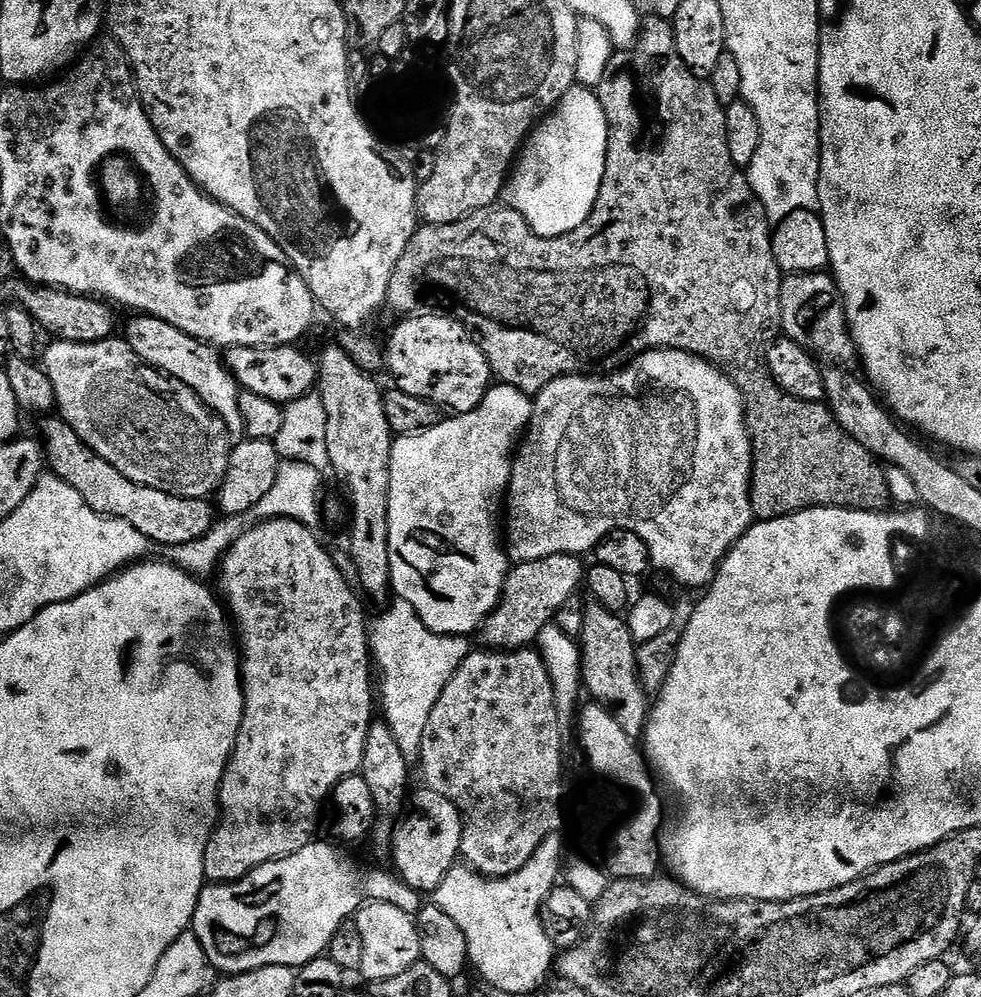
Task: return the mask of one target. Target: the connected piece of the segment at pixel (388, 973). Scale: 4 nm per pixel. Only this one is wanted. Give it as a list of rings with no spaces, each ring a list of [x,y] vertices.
[[[368,902],[354,917],[358,931],[362,934],[362,966],[359,970],[365,981],[394,978],[410,970],[421,957],[420,936],[417,921],[406,910],[386,902]]]

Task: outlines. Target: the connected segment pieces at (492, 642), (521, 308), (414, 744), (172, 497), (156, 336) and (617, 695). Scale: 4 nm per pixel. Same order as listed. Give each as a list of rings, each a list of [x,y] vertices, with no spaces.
[[[554,554],[550,558],[538,558],[534,562],[517,564],[504,581],[500,603],[482,625],[484,640],[492,650],[515,650],[529,647],[545,626],[553,623],[558,606],[566,598],[577,595],[576,587],[586,580],[586,564],[579,556]]]
[[[649,15],[641,23],[636,43],[627,50],[615,53],[601,82],[598,95],[602,110],[608,119],[608,153],[606,170],[598,198],[582,226],[561,236],[540,236],[518,214],[518,210],[508,202],[497,202],[482,210],[474,210],[466,218],[449,224],[424,224],[417,227],[410,238],[394,274],[390,274],[387,307],[400,314],[412,314],[420,304],[420,292],[433,292],[436,296],[452,296],[456,303],[455,319],[469,332],[492,367],[492,375],[499,383],[509,384],[529,394],[541,392],[559,376],[596,374],[601,370],[616,370],[625,363],[624,348],[651,350],[654,348],[680,348],[695,356],[700,356],[721,368],[734,381],[744,395],[744,414],[748,418],[748,433],[752,436],[752,515],[757,521],[773,520],[801,512],[807,508],[825,510],[847,510],[850,512],[882,512],[889,507],[892,495],[888,489],[888,474],[885,465],[877,460],[874,453],[866,450],[862,442],[854,442],[834,418],[834,414],[824,402],[806,402],[786,394],[774,382],[768,369],[768,345],[781,335],[782,306],[780,305],[780,282],[782,273],[778,262],[774,262],[772,245],[773,221],[768,219],[760,199],[750,186],[745,169],[740,168],[730,158],[730,146],[726,146],[726,105],[718,102],[711,83],[703,75],[686,66],[686,62],[676,49],[676,35],[672,20]]]
[[[396,598],[388,606],[370,624],[370,656],[375,671],[376,668],[380,671],[378,708],[384,711],[383,723],[394,734],[398,750],[402,750],[407,760],[416,762],[420,759],[422,734],[426,734],[430,710],[434,710],[434,702],[438,702],[442,690],[446,690],[446,682],[454,678],[458,666],[462,666],[467,658],[470,640],[467,636],[434,634],[434,630],[430,630],[422,618],[418,618],[410,602]]]
[[[49,415],[41,424],[44,425],[39,435],[42,437],[46,464],[51,475],[74,486],[74,490],[86,498],[86,506],[90,506],[90,510],[130,522],[130,526],[134,526],[134,530],[142,533],[153,545],[166,544],[168,548],[202,538],[202,534],[206,534],[216,523],[218,512],[211,499],[182,498],[166,490],[130,482],[126,474],[114,470],[106,458],[86,446],[86,442],[82,442],[82,438],[78,438],[75,430],[61,420],[59,415]]]
[[[136,314],[133,317],[128,324],[126,339],[135,347],[140,359],[162,372],[167,372],[169,376],[176,376],[182,382],[186,382],[190,390],[200,395],[200,401],[218,418],[222,418],[231,436],[243,437],[245,430],[240,405],[234,402],[233,385],[228,377],[228,365],[222,359],[221,353],[213,345],[170,326],[170,322],[159,320],[156,316]]]
[[[589,603],[586,607],[586,623],[582,625],[582,634],[578,637],[580,645],[580,665],[582,666],[583,687],[595,703],[614,714],[618,726],[634,738],[644,735],[650,711],[650,696],[644,691],[638,678],[636,665],[637,643],[630,634],[627,619],[623,615],[606,610],[598,603]]]

